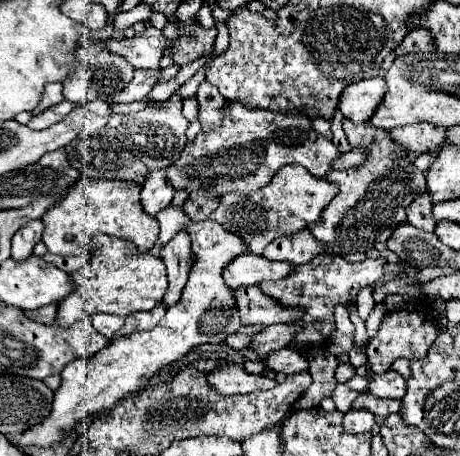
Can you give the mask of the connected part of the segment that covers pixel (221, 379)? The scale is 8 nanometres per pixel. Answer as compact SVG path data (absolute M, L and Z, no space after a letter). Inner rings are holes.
M221 365L213 371L207 371L205 379L215 391L219 391L223 395L251 393L251 391L275 387L273 379L261 377L261 375L251 375L241 365Z

